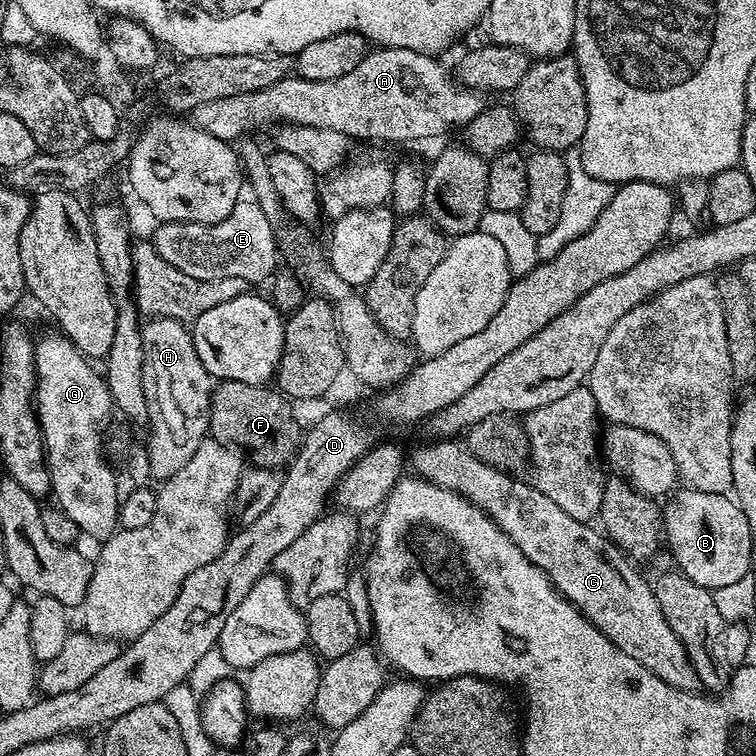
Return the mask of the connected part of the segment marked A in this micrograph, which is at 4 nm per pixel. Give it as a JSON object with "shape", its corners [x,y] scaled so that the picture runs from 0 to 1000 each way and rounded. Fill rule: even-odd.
{"shape":[[[504,63],[488,67],[484,77],[479,77],[479,82],[474,82],[474,87],[468,87],[468,93],[463,93],[463,98],[452,98],[452,103],[442,103],[440,106],[402,106],[394,98],[384,98],[373,108],[362,108],[362,114],[357,114],[349,119],[336,119],[328,124],[310,124],[304,130],[283,130],[283,135],[267,135],[261,143],[255,143],[251,149],[253,163],[261,169],[272,172],[278,177],[283,177],[283,183],[290,185],[300,185],[303,188],[316,187],[319,183],[333,177],[337,169],[344,169],[348,164],[360,164],[358,167],[369,167],[372,164],[393,164],[394,167],[415,167],[426,172],[447,172],[452,177],[458,177],[467,187],[471,185],[504,185],[508,190],[540,190],[544,185],[566,185],[570,180],[582,180],[586,175],[593,175],[597,169],[610,171],[628,153],[639,148],[643,142],[642,128],[636,126],[628,116],[616,116],[607,110],[602,99],[598,101],[581,85],[577,74],[566,74],[561,69],[549,69],[548,66],[537,66],[536,63]]]}

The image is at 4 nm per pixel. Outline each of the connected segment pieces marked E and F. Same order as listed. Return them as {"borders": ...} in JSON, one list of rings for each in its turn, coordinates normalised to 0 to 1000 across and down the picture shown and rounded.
{"borders":[[[[336,267],[312,270],[307,282],[287,296],[218,291],[210,300],[204,313],[206,335],[257,368],[325,368],[339,373],[356,364],[354,370],[366,358],[365,306]]],[[[294,503],[284,509],[280,521],[275,570],[279,581],[327,599],[337,618],[370,622],[385,615],[399,581],[399,566],[397,571],[385,537],[382,525],[364,512]]]]}

